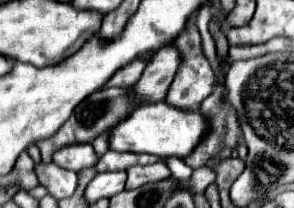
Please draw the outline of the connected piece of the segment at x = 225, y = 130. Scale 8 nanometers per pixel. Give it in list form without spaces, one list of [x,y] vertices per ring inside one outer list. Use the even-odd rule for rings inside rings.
[[[223,82],[217,84],[213,94],[201,104],[201,112],[205,112],[213,130],[209,132],[209,138],[205,138],[205,142],[201,142],[201,146],[185,158],[185,163],[193,170],[204,166],[210,158],[216,156],[225,143],[226,147],[235,149],[241,134],[237,110],[225,98]]]

